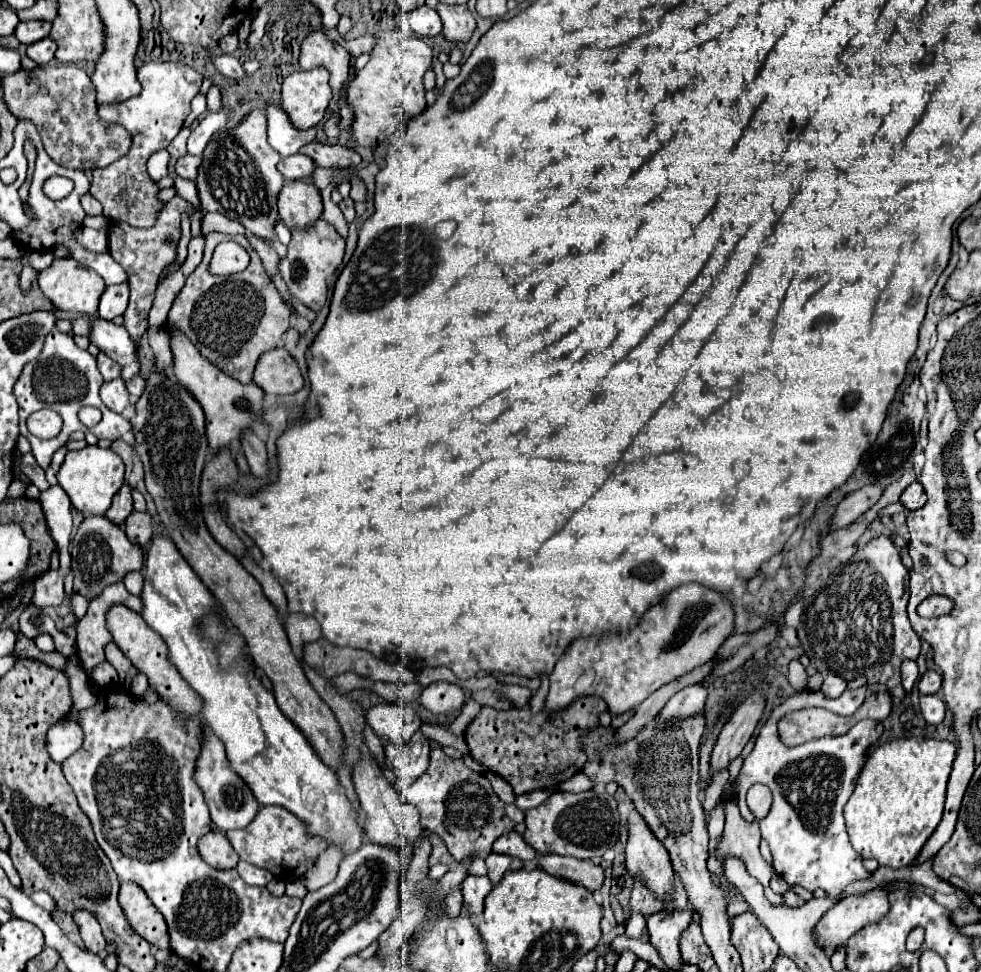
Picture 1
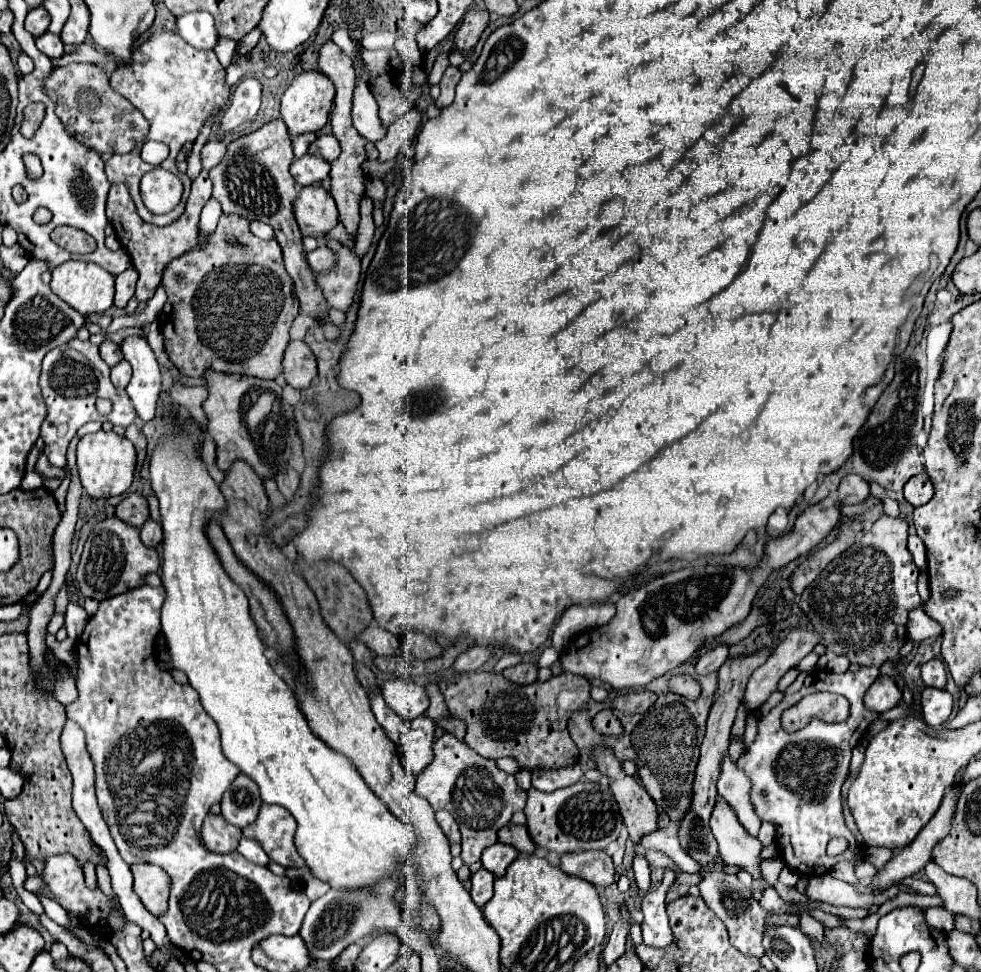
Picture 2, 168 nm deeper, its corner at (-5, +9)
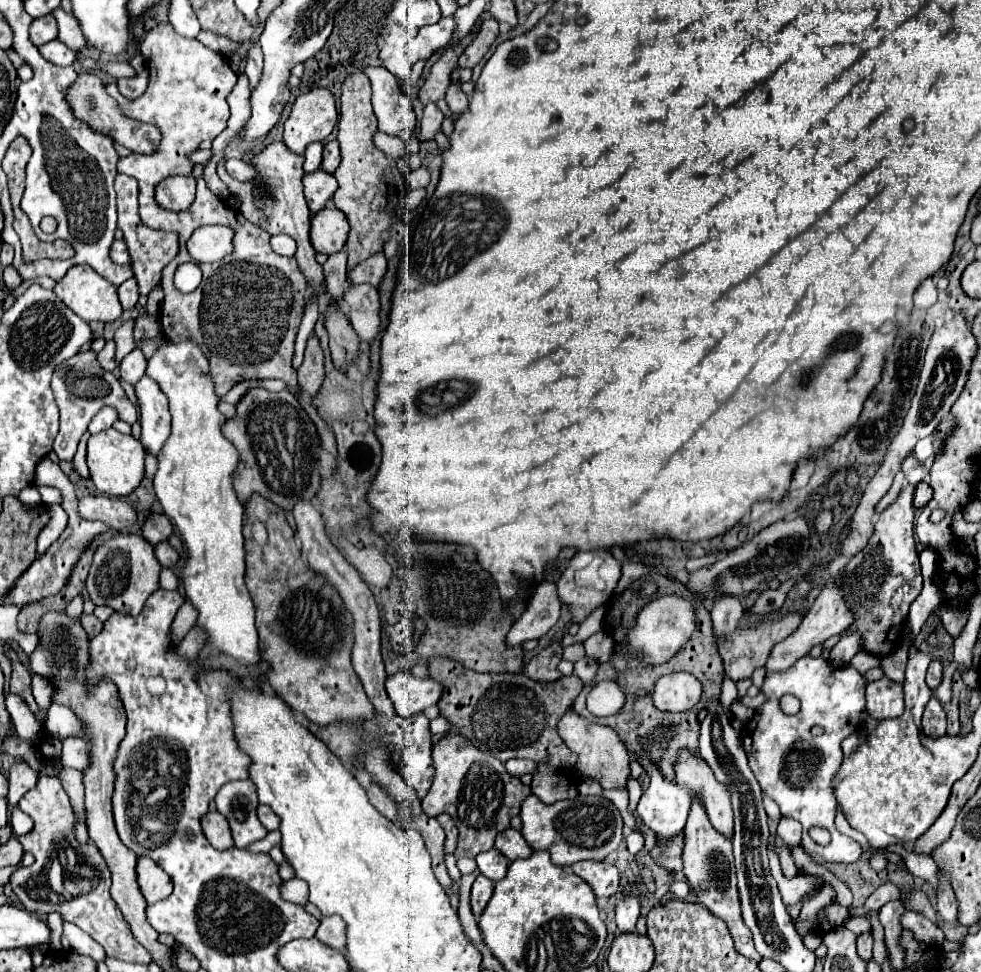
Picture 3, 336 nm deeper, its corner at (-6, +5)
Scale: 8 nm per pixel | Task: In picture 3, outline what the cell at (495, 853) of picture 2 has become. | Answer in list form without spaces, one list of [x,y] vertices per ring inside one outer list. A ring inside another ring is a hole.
[[[490,849],[490,851],[480,853],[476,857],[476,863],[478,863],[478,869],[482,875],[490,877],[492,881],[500,881],[506,877],[510,861],[498,849]]]

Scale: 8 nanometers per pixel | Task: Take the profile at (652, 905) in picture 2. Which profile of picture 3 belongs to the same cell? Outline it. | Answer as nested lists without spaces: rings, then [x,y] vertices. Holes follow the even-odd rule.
[[[636,757],[636,759],[650,775],[650,787],[642,793],[636,809],[638,817],[658,837],[666,837],[666,839],[676,837],[682,831],[688,817],[690,793],[666,781],[650,759],[646,757]]]

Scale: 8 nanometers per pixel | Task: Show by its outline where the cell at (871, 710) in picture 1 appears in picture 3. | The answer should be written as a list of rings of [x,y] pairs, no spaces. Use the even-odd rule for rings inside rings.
[[[888,677],[868,683],[866,687],[866,711],[870,717],[882,721],[898,717],[904,711],[904,693],[902,685],[894,683]]]

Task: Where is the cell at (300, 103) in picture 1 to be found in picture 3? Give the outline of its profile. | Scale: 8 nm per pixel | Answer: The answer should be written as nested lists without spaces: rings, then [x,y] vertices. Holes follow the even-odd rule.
[[[314,87],[298,95],[290,117],[284,123],[284,143],[294,153],[302,155],[312,141],[324,141],[338,123],[334,95],[324,87]]]

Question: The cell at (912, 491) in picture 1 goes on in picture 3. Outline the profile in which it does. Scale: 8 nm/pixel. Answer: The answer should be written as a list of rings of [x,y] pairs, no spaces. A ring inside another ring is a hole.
[[[920,481],[914,491],[914,507],[922,509],[930,501],[930,497],[932,497],[932,487],[926,481]]]

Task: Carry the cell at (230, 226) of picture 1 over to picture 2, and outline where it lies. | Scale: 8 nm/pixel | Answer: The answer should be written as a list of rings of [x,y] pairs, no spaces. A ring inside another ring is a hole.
[[[253,221],[251,223],[251,233],[261,237],[261,239],[275,239],[275,233],[273,233],[273,227],[265,225],[265,223],[259,223],[259,221]]]

